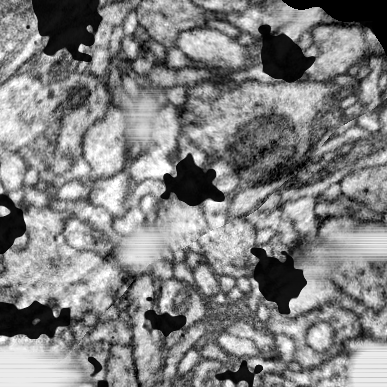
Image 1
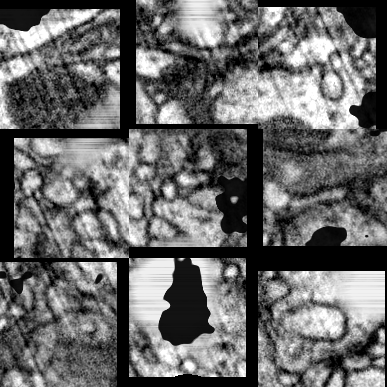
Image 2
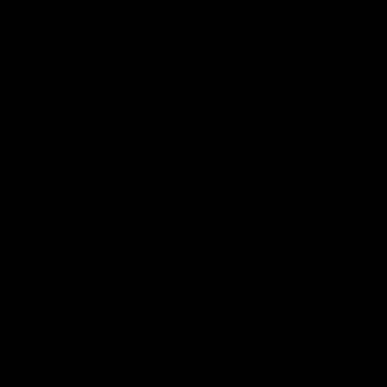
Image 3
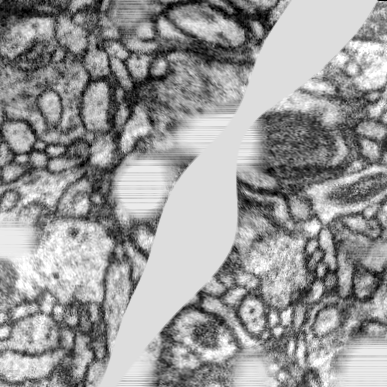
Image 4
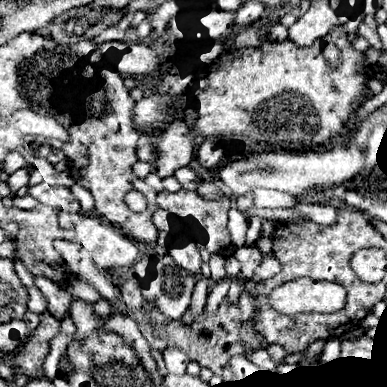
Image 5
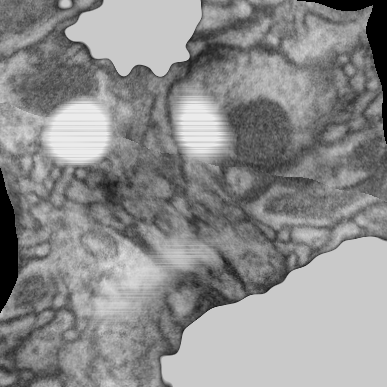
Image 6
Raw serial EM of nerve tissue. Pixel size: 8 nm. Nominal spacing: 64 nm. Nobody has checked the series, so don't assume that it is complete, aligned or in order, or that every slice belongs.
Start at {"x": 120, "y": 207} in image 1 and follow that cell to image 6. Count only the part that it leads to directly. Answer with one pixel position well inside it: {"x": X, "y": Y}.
{"x": 164, "y": 187}

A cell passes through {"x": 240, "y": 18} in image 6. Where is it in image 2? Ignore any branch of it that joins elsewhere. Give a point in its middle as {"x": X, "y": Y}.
{"x": 235, "y": 34}

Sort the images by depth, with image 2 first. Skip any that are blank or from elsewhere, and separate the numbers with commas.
2, 5, 6, 1, 4

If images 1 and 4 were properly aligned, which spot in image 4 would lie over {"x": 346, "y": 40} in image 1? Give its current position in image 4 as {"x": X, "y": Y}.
{"x": 380, "y": 56}

